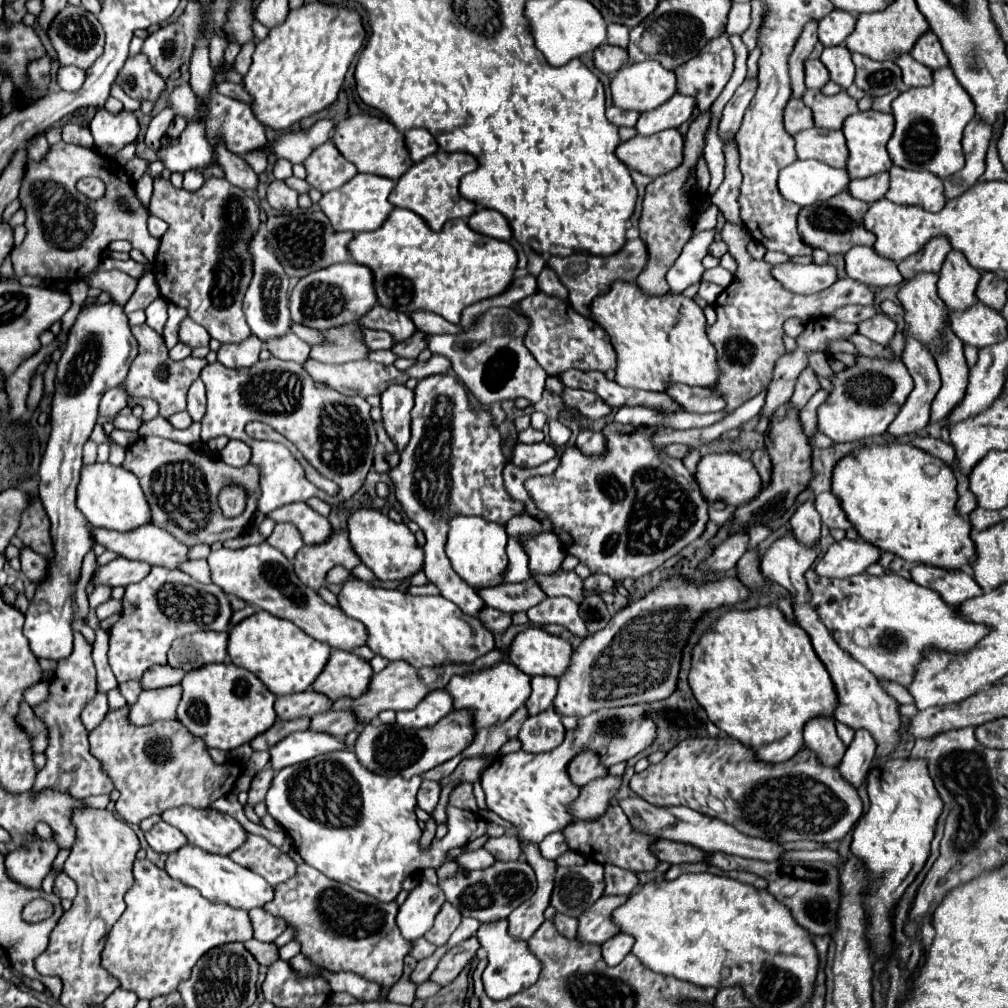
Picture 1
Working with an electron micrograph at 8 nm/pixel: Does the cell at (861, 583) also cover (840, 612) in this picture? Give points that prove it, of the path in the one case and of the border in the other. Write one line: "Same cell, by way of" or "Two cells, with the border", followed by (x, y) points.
Same cell, by way of (853, 613)

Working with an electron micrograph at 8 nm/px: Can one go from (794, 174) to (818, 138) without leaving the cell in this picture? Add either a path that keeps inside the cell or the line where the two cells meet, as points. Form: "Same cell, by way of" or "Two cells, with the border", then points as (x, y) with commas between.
Two cells, with the border (797, 159), (816, 159), (820, 162), (828, 164), (828, 166), (845, 169)

